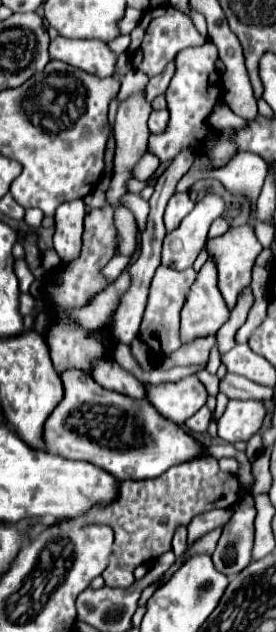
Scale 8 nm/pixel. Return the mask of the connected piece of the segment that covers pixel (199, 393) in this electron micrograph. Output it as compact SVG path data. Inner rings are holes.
M187 376L175 384L159 384L159 386L145 386L147 400L157 408L157 412L173 420L175 424L183 424L191 418L201 406L207 402L207 390L197 376Z

